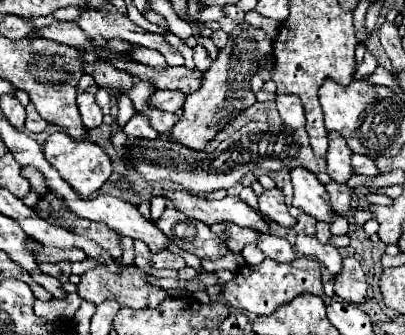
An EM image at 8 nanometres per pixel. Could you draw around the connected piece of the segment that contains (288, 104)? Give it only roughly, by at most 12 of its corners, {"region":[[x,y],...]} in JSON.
{"region":[[293,94],[277,96],[277,110],[291,130],[305,128],[303,104]]}

